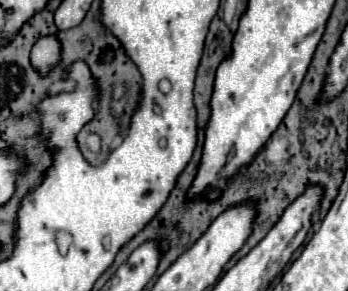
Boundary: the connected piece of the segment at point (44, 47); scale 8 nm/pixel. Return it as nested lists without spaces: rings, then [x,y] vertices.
[[[56,34],[52,36],[42,36],[34,46],[32,46],[32,54],[30,54],[30,64],[32,68],[46,76],[62,58],[62,46]]]

